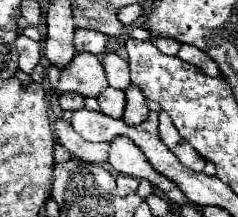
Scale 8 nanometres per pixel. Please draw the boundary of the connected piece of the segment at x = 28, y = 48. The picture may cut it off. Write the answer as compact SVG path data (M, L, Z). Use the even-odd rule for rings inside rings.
M20 34L18 40L16 40L16 48L18 48L18 66L22 72L30 74L34 70L34 66L40 62L40 44L30 40L28 36Z

